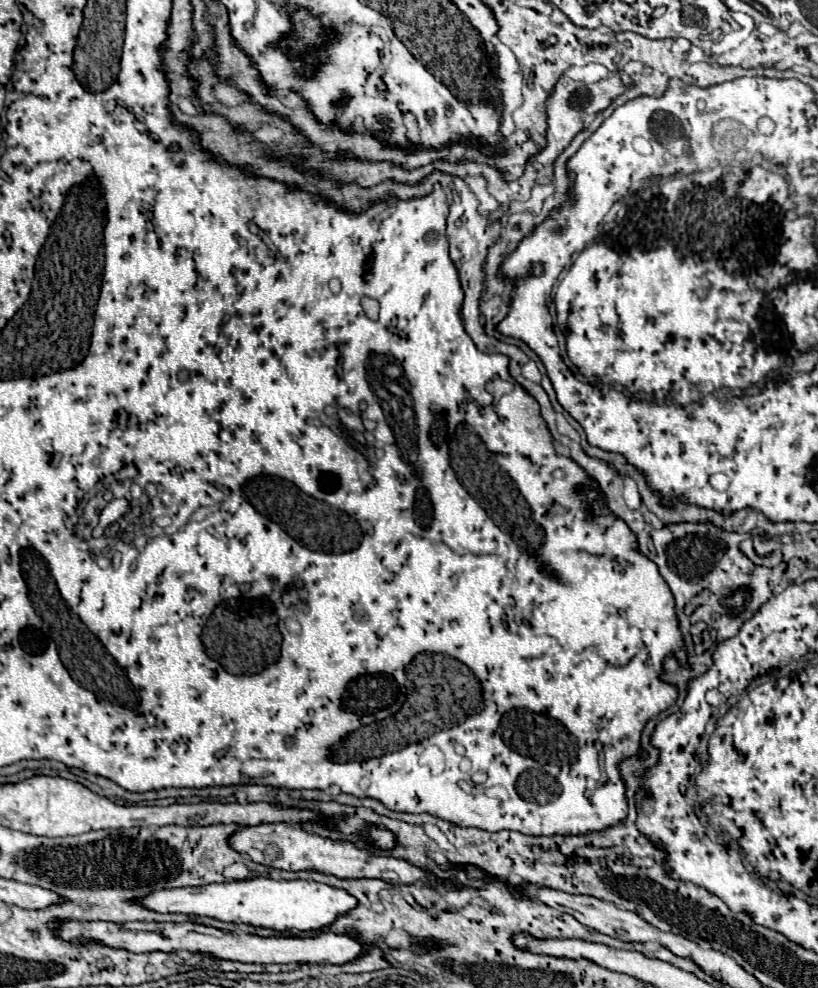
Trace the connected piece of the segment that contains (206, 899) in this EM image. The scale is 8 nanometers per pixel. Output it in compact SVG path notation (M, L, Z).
M258 877L248 881L212 883L202 887L160 889L138 899L144 909L156 913L184 913L184 915L208 915L220 921L250 923L256 927L270 927L276 931L310 931L328 929L328 925L342 913L356 907L356 899L342 889L316 883L316 881L274 881L270 877Z

